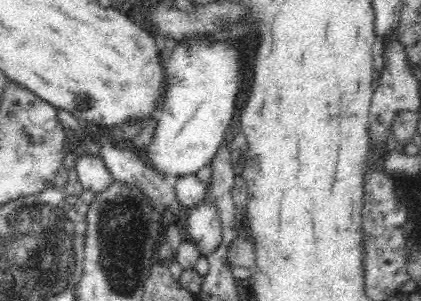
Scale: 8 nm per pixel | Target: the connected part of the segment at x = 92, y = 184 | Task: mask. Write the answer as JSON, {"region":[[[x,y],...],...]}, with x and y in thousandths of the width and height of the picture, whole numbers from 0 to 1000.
{"region":[[[195,512],[178,542],[178,568],[197,625],[223,645],[245,635],[271,601],[245,528],[219,512]]]}

